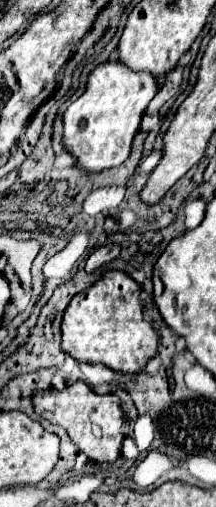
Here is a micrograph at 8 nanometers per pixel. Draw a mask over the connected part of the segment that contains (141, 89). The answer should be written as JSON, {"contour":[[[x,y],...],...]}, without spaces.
{"contour":[[[106,61],[88,75],[84,95],[80,95],[64,113],[64,147],[86,171],[104,171],[118,167],[130,155],[132,139],[140,129],[148,103],[158,93],[158,79],[150,73],[128,69],[120,61]]]}

